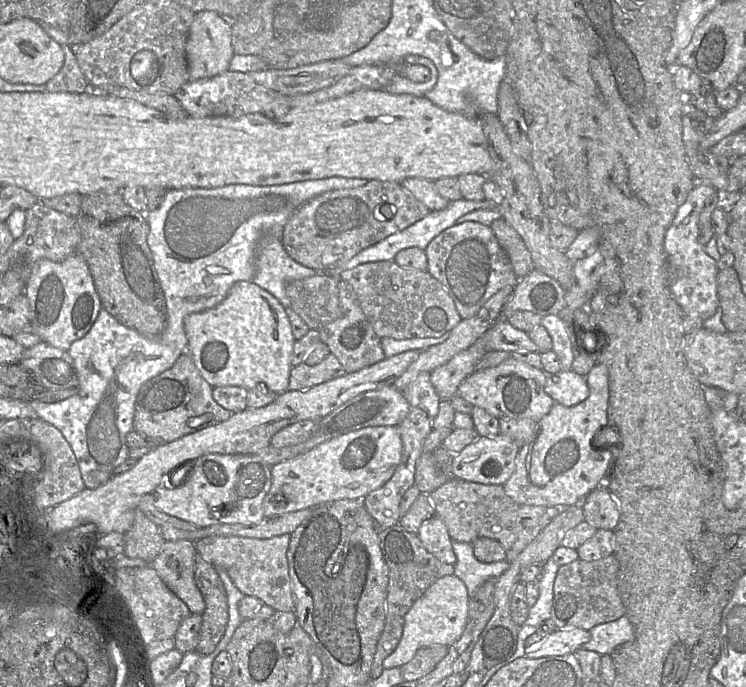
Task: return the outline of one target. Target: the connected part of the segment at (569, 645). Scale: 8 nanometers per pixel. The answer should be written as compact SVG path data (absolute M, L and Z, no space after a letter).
M581 628L556 629L544 640L531 647L525 657L537 659L574 653L591 639L589 630Z

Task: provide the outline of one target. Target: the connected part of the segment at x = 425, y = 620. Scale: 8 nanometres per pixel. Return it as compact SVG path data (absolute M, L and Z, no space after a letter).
M452 574L436 580L405 615L401 640L394 652L383 661L383 668L400 668L422 647L437 644L449 647L456 642L467 624L468 604L467 588L461 579Z

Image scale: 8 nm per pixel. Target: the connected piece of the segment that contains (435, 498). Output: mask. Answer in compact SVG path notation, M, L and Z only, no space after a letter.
M458 478L449 480L430 495L436 515L445 523L450 538L457 542L472 543L487 537L498 541L506 552L506 561L512 562L538 534L559 514L557 507L525 505L507 496L502 485L486 485Z

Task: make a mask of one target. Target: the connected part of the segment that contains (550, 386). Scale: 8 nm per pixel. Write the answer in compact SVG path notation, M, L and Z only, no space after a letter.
M572 370L547 374L544 391L555 403L566 407L583 402L589 395L586 378Z

